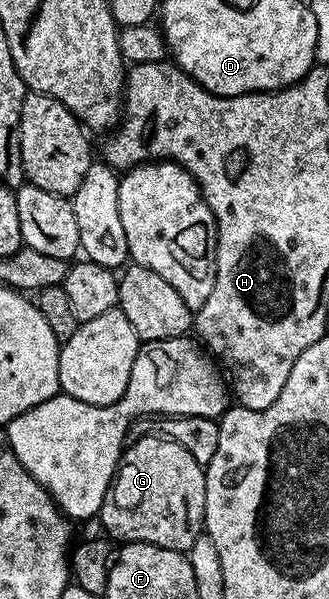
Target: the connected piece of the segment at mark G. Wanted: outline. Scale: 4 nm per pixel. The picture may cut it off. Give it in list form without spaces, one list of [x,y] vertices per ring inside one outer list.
[[[138,436],[135,441],[135,444],[134,441],[127,443],[122,458],[118,461],[118,471],[114,473],[114,483],[110,485],[102,503],[100,519],[105,535],[118,542],[155,544],[168,550],[189,553],[196,538],[203,535],[206,523],[205,467],[196,462],[196,458],[192,458],[184,446],[171,440]]]

